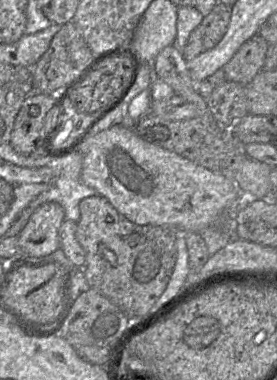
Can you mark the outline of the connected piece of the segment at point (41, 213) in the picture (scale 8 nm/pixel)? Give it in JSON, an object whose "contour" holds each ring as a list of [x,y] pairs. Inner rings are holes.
{"contour":[[[57,202],[40,205],[18,235],[21,256],[49,256],[60,250],[60,228],[65,211]]]}

